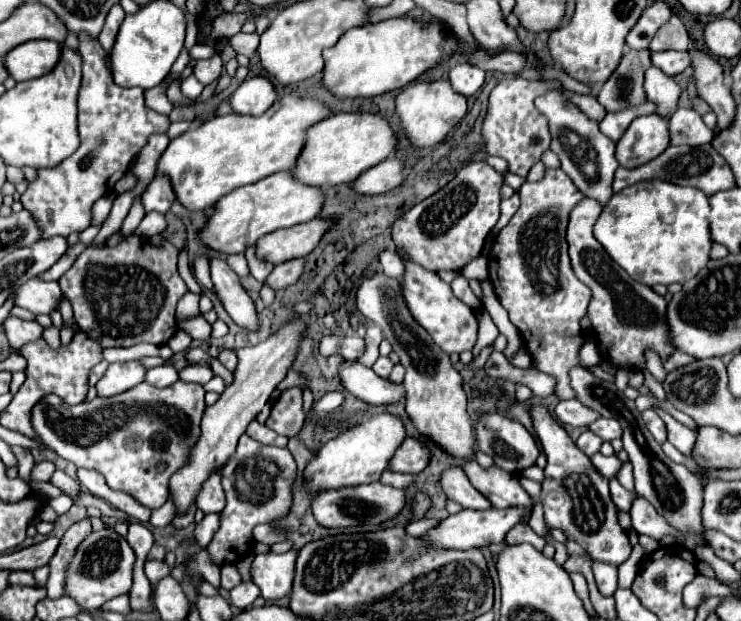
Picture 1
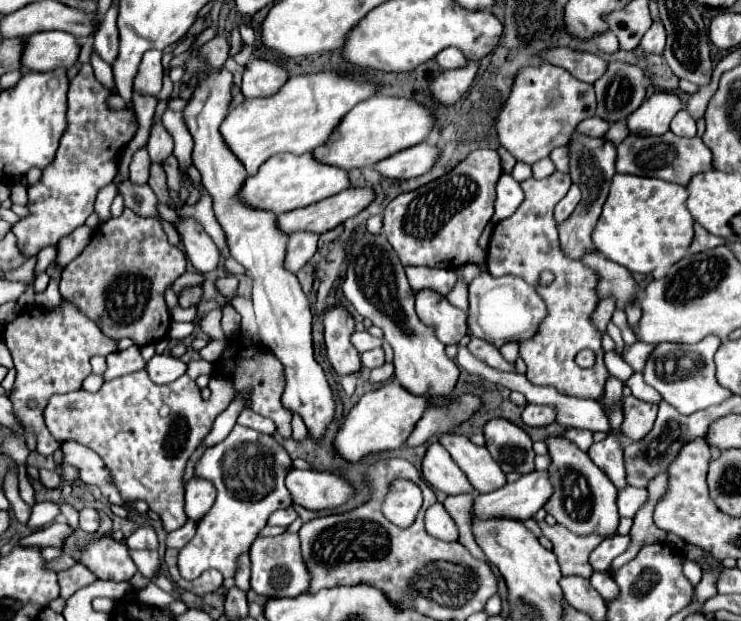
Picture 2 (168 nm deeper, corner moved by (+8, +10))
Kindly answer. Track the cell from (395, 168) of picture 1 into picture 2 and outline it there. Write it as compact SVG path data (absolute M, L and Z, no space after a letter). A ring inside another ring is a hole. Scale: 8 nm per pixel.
M418 143L408 149L402 149L374 165L374 169L382 177L392 179L410 179L418 177L420 173L426 173L438 157L438 149L430 143Z

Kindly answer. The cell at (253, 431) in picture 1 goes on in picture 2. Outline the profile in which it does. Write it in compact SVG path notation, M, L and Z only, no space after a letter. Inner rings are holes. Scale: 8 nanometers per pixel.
M244 409L244 411L240 413L240 417L238 417L238 423L244 425L244 427L254 429L254 431L258 431L258 433L268 433L268 435L276 433L274 421L262 417L262 415L258 415L258 413L254 413L252 409Z

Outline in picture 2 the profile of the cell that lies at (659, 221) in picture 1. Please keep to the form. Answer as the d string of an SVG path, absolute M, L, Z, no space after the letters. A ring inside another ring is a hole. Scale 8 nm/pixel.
M616 175L600 221L592 231L594 247L632 273L648 275L658 267L670 269L672 263L688 255L694 239L694 217L688 213L686 199L688 189L682 185L652 177Z

